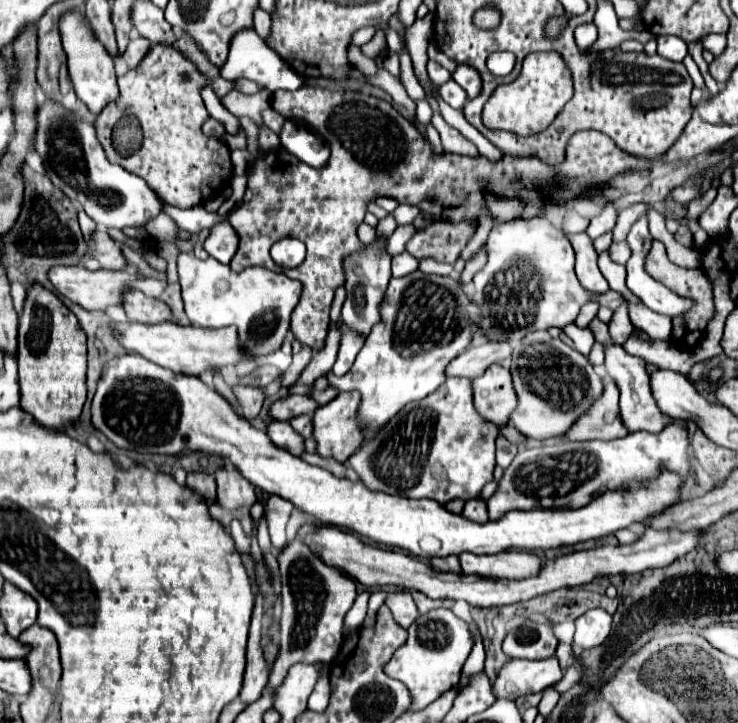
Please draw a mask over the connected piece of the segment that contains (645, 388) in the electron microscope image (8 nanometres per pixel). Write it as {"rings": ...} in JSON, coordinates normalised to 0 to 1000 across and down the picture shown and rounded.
{"rings":[[[804,440],[798,448],[798,456],[804,459],[806,470],[812,476],[820,476],[820,512],[822,517],[833,526],[833,531],[839,534],[841,542],[841,581],[844,589],[850,592],[850,598],[863,598],[863,595],[877,595],[877,598],[893,598],[898,592],[904,592],[904,586],[909,586],[909,575],[898,575],[898,570],[893,570],[893,562],[885,553],[882,545],[882,534],[879,534],[879,523],[874,515],[874,498],[863,495],[863,492],[852,492],[841,479],[828,476],[828,465],[825,465],[825,451],[817,448],[812,440]]]}

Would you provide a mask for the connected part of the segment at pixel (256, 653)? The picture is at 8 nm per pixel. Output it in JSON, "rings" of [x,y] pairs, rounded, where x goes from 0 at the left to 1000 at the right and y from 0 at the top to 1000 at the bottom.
{"rings":[[[346,816],[346,838],[340,852],[340,869],[337,869],[337,888],[335,888],[335,924],[329,935],[329,952],[324,965],[335,974],[346,971],[356,952],[362,949],[364,921],[356,907],[356,855],[359,855],[359,830],[351,824],[351,816]]]}

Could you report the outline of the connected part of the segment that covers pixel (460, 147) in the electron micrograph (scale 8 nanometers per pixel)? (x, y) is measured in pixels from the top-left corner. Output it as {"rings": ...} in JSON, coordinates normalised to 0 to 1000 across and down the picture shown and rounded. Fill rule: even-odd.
{"rings":[[[587,155],[584,172],[589,174],[589,180],[598,185],[598,196],[603,210],[614,210],[614,213],[630,213],[630,216],[646,216],[646,205],[641,196],[636,196],[622,180],[617,180],[614,174],[608,174],[600,160],[595,155]]]}

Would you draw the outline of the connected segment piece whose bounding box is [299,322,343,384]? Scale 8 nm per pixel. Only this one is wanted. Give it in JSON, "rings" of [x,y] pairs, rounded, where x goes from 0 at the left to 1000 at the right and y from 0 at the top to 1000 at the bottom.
{"rings":[[[459,445],[457,451],[449,451],[446,454],[446,462],[443,462],[443,473],[440,473],[440,481],[435,487],[427,487],[419,506],[411,512],[405,528],[411,531],[421,531],[424,526],[430,526],[432,520],[443,517],[449,512],[449,506],[454,503],[454,495],[457,495],[457,484],[459,484],[459,470],[462,470],[462,456],[465,456],[465,448]]]}

